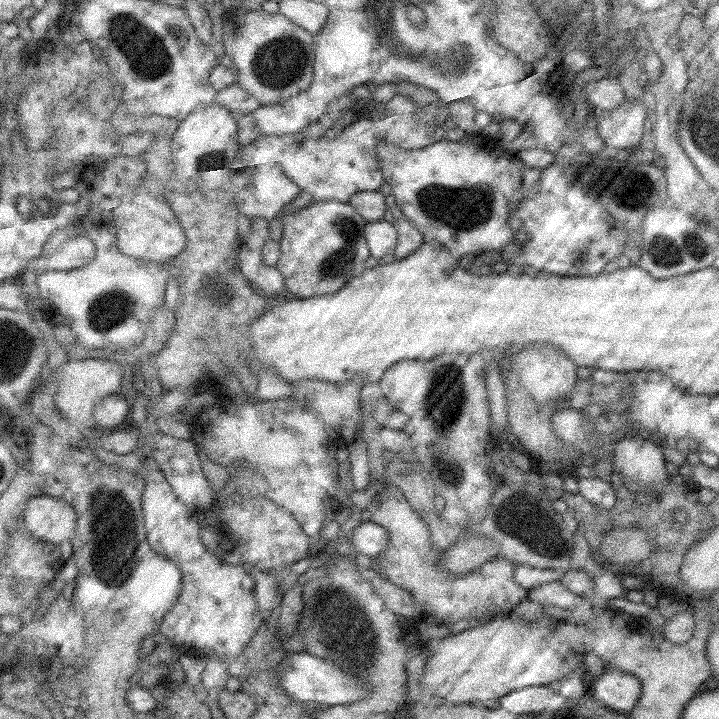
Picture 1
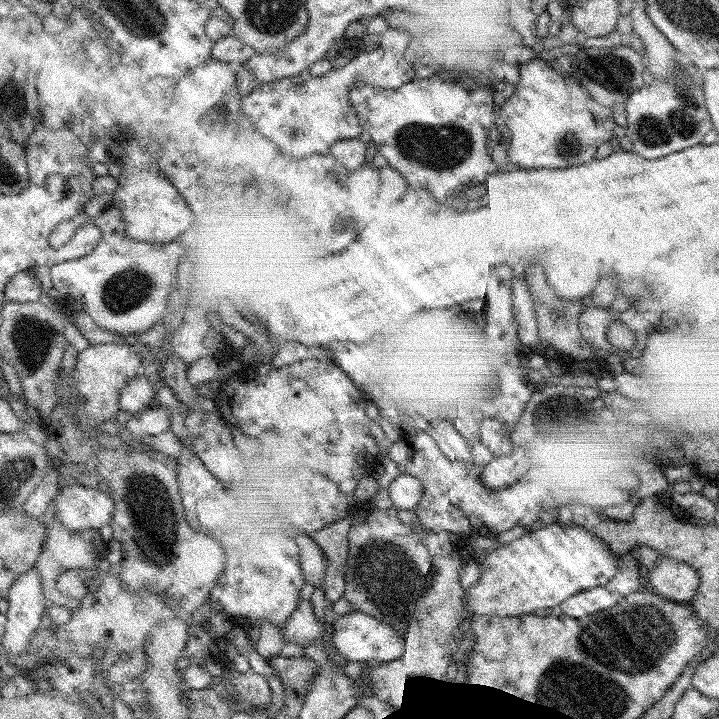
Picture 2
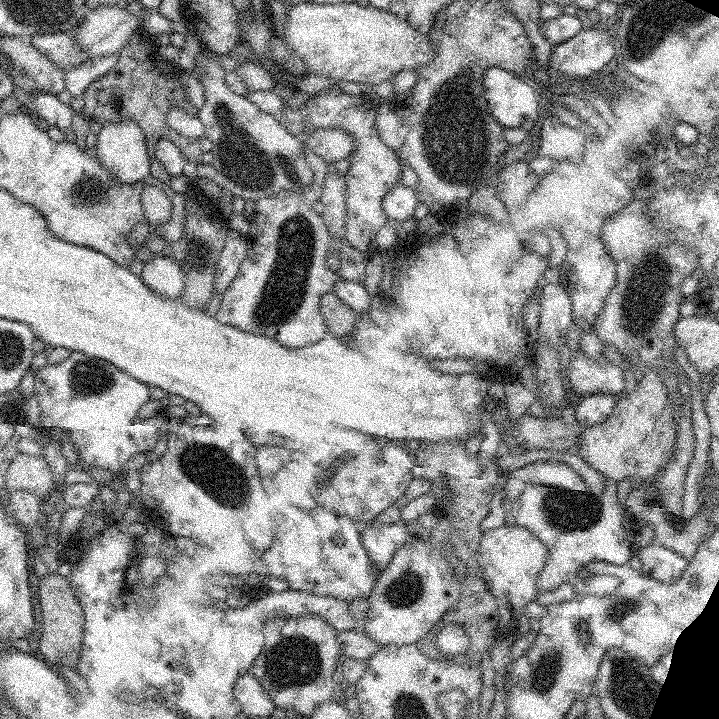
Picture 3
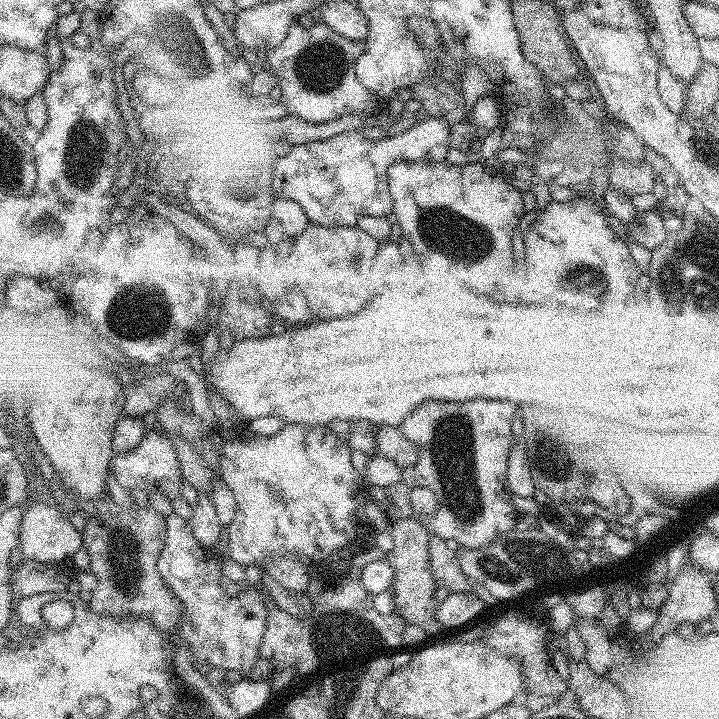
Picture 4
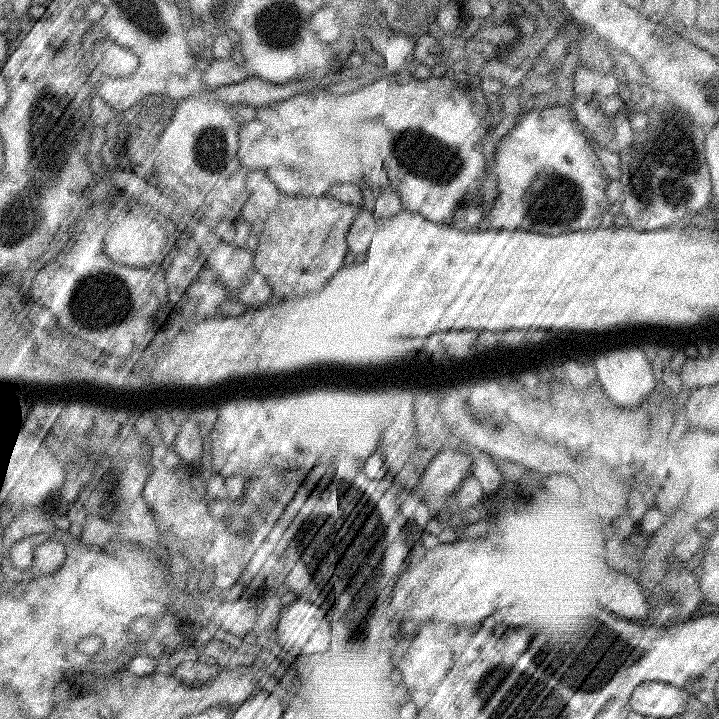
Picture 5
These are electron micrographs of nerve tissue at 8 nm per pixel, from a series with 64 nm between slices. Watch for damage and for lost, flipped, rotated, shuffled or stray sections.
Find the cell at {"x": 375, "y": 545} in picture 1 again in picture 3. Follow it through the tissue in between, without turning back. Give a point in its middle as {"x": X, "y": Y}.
{"x": 398, "y": 203}

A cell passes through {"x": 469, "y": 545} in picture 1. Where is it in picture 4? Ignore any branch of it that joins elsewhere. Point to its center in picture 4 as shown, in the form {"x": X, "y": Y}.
{"x": 459, "y": 609}

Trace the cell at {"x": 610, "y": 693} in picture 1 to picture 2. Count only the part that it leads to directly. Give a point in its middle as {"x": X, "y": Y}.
{"x": 671, "y": 579}

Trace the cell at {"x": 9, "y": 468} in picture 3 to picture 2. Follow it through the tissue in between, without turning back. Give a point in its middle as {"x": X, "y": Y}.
{"x": 597, "y": 17}

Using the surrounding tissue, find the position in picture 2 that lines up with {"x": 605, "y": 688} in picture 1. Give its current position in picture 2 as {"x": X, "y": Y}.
{"x": 663, "y": 582}

